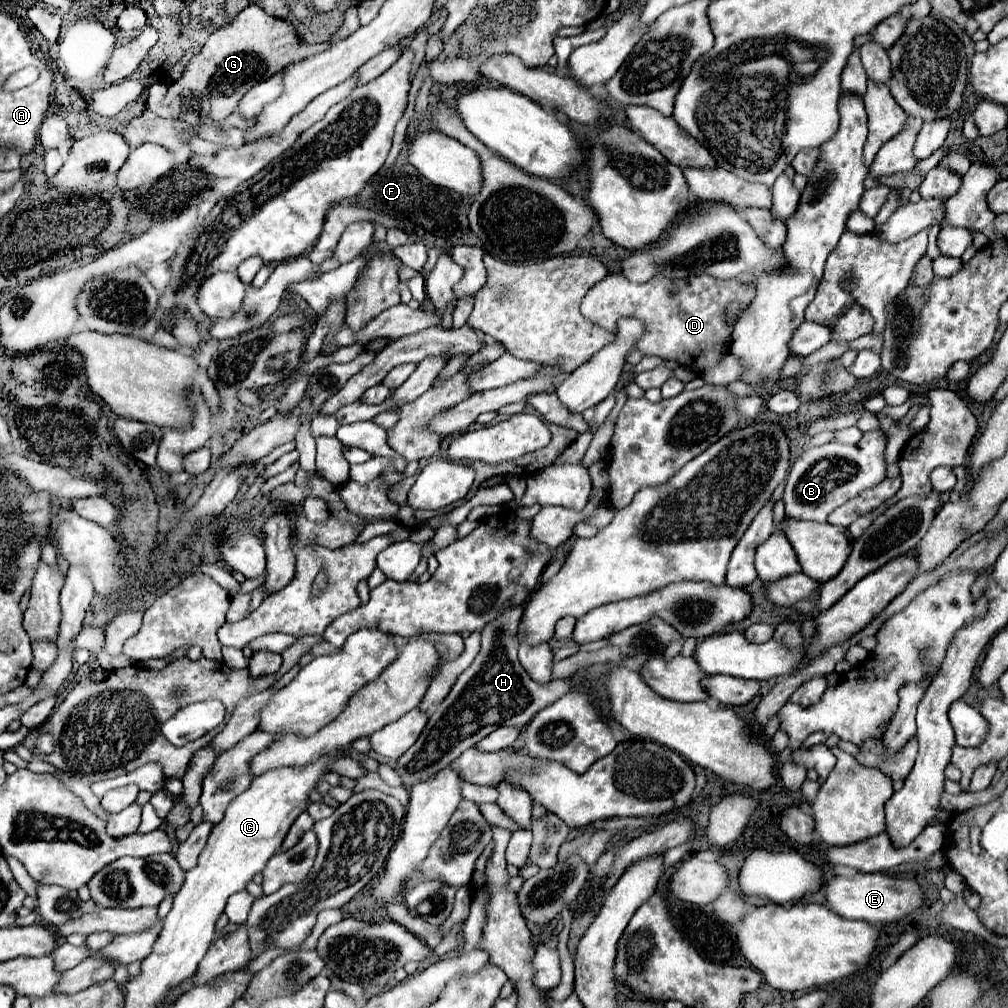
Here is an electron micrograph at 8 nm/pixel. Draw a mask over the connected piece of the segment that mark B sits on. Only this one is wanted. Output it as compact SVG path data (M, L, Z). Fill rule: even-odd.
M882 431L864 433L864 437L856 445L842 445L830 441L826 445L814 447L806 451L790 469L786 489L784 489L784 505L786 515L794 519L808 519L826 523L826 517L848 499L858 495L858 491L878 485L886 477L886 439Z

